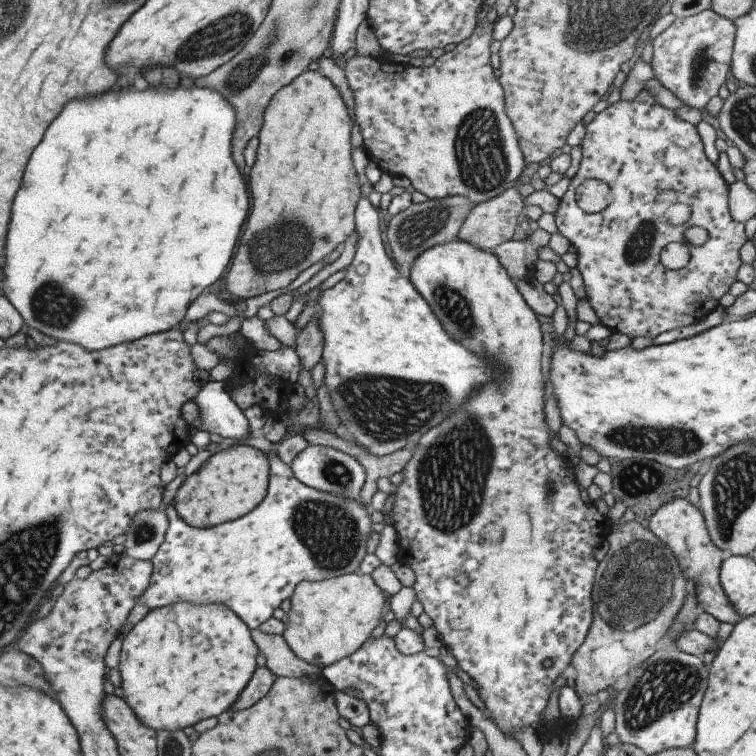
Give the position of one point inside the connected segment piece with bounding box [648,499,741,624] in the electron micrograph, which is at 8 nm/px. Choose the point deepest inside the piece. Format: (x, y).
(678, 524)

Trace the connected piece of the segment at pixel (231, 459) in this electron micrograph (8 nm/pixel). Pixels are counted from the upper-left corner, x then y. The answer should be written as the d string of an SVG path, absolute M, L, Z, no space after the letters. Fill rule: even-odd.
M233 445L215 452L182 481L172 499L181 520L195 528L223 524L247 514L263 500L269 478L268 458L248 445Z

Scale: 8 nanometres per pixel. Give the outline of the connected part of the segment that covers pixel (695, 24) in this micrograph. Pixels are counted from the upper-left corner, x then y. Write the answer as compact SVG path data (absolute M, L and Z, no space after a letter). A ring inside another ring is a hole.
M711 9L685 18L675 17L663 32L650 40L651 62L648 65L653 70L653 79L657 79L684 105L701 110L701 106L717 95L719 86L729 76L735 34L736 28L732 20L715 14Z

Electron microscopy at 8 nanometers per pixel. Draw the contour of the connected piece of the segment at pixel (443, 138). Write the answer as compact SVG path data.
M482 19L477 23L473 34L455 46L454 50L447 50L443 52L439 58L429 66L429 68L419 67L414 68L408 64L395 64L389 61L382 61L380 59L371 58L371 56L359 56L355 54L345 64L340 67L345 82L351 90L353 96L353 120L360 131L362 137L362 148L369 157L370 161L375 163L379 171L385 174L396 177L404 176L410 182L413 190L421 192L423 196L429 199L442 199L447 196L465 196L469 202L479 204L487 199L493 198L501 192L512 188L515 178L519 176L521 170L524 168L523 154L519 150L513 126L505 114L505 98L503 98L503 90L497 80L497 75L491 69L489 62L489 46L491 46L493 24L489 24L487 20Z

